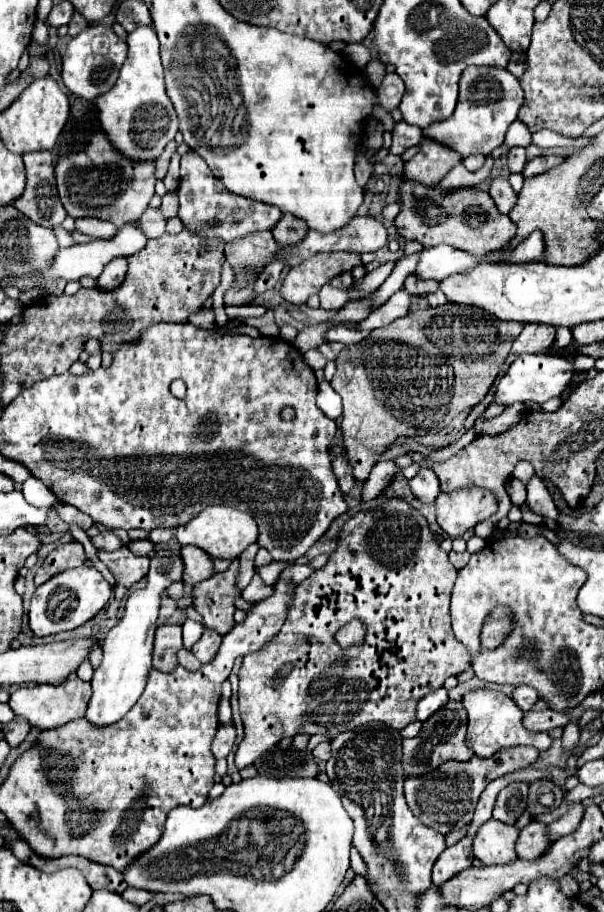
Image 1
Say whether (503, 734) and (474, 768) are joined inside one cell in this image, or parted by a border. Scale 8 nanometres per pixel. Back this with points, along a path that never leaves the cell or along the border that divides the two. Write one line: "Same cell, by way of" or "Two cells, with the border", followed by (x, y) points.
Two cells, with the border (474, 754), (487, 758), (493, 756), (493, 753), (496, 753), (499, 749), (513, 748), (514, 746), (521, 745), (533, 746), (540, 752)

